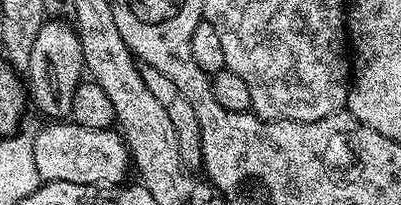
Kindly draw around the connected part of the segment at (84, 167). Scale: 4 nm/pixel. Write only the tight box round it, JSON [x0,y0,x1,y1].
[32,120,128,186]

